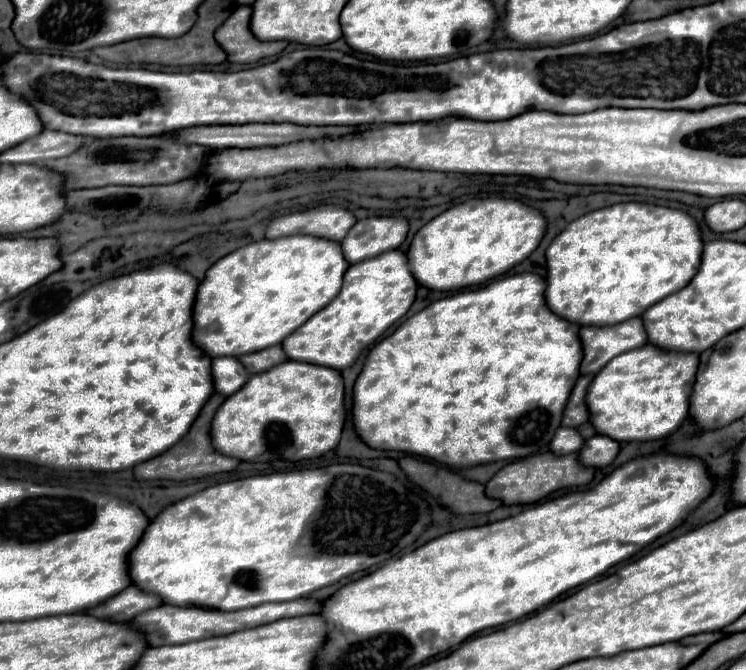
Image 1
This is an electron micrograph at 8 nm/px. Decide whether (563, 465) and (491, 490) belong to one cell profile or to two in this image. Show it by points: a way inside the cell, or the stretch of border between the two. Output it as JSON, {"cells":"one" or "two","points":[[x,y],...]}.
{"cells":"one","points":[[532,480],[507,492]]}

